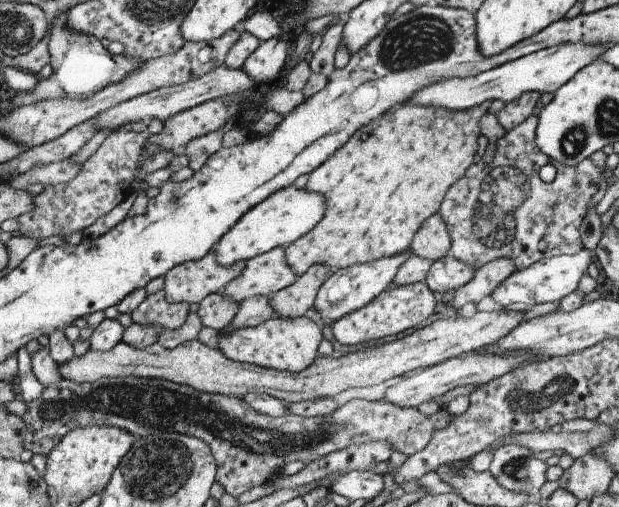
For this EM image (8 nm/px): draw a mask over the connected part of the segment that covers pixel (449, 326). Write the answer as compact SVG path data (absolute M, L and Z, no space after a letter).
M499 310L499 312L477 312L472 318L442 319L415 330L409 336L371 350L332 358L319 356L302 372L279 371L230 360L221 350L202 344L198 340L183 342L167 350L155 343L143 349L133 348L121 341L107 352L89 350L84 356L74 356L59 366L63 379L75 383L91 383L115 377L142 377L162 379L176 384L191 386L199 392L218 393L242 398L251 393L264 393L287 403L332 398L349 388L368 387L381 384L391 378L402 376L416 368L433 367L451 358L459 357L495 344L507 336L513 328L524 322L523 312Z

